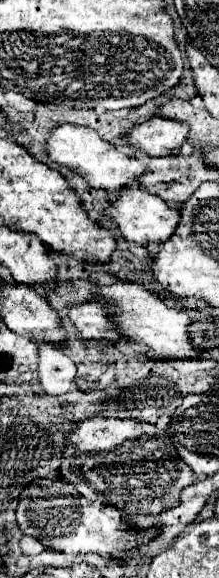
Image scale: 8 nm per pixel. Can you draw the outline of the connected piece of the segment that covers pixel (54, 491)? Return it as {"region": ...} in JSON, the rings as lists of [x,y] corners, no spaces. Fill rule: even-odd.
{"region":[[[38,477],[32,483],[24,485],[18,497],[16,521],[22,533],[32,535],[52,551],[70,555],[98,553],[106,557],[118,551],[134,549],[156,537],[156,533],[128,533],[130,525],[120,519],[120,511],[116,507],[98,501],[86,501],[82,495],[74,491],[74,485],[66,483],[62,477]]]}

